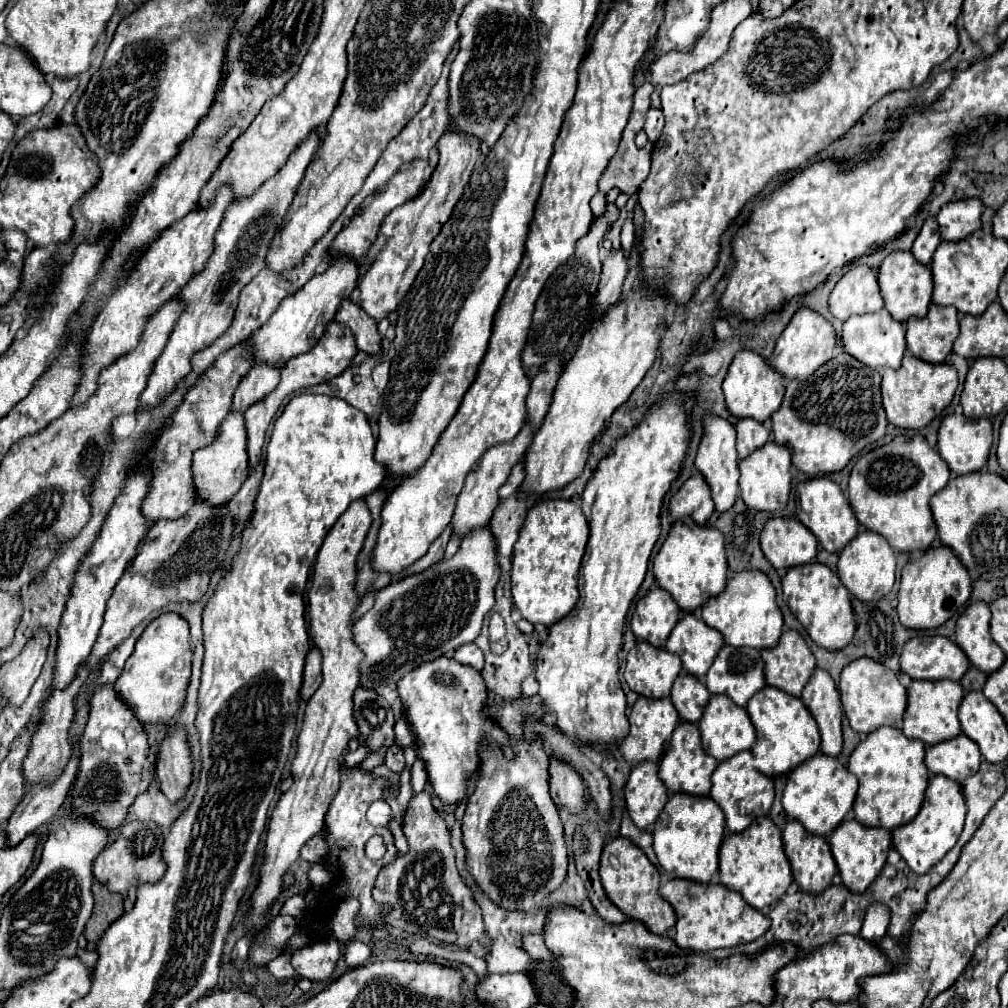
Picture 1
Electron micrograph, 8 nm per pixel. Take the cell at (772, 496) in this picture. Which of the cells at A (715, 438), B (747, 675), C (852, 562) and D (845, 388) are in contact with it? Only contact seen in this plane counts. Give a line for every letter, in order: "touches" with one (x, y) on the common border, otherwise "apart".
A: touches (738, 478)
B: apart
C: apart
D: touches (789, 450)

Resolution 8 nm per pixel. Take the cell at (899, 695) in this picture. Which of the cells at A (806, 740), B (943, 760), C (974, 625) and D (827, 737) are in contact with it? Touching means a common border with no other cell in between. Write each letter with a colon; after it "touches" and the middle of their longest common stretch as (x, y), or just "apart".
A: apart
B: apart
C: apart
D: touches (840, 698)

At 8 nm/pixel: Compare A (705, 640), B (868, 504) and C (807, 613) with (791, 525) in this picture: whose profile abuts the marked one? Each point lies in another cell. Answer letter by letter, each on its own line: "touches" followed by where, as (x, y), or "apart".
A: apart
B: apart
C: touches (797, 565)

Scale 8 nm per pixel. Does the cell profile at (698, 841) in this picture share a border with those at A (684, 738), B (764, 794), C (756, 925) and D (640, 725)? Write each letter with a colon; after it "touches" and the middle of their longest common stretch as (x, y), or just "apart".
A: touches (690, 794)
B: touches (722, 812)
C: touches (689, 879)
D: apart

